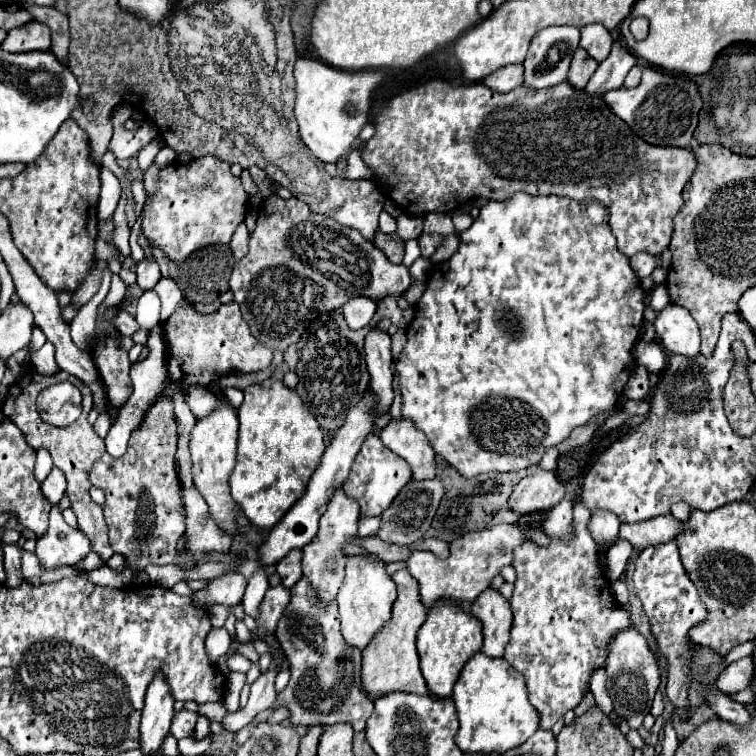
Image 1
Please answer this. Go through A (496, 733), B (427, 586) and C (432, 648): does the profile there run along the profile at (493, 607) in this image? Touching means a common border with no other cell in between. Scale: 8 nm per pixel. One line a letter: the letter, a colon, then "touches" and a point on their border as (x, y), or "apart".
A: touches (490, 656)
B: touches (478, 596)
C: touches (480, 623)

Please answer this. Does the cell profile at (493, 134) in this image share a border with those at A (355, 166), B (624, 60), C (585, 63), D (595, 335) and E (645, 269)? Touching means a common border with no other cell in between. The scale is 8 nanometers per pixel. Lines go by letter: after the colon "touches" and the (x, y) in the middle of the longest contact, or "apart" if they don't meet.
A: touches (366, 164)
B: touches (589, 95)
C: touches (573, 87)
D: touches (576, 201)
E: touches (646, 253)

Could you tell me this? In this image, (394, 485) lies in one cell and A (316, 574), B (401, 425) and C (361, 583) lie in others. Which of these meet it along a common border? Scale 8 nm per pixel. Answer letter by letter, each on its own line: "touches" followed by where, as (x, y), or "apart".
A: touches (352, 497)
B: touches (396, 453)
C: apart

